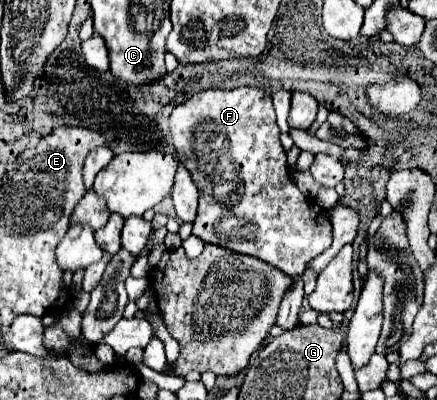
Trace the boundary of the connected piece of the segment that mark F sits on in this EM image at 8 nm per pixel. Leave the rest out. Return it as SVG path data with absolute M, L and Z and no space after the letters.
M252 86L202 90L174 108L170 132L178 160L190 170L200 192L194 236L260 258L288 276L302 274L306 264L332 244L326 210L308 204L290 180L268 92Z

